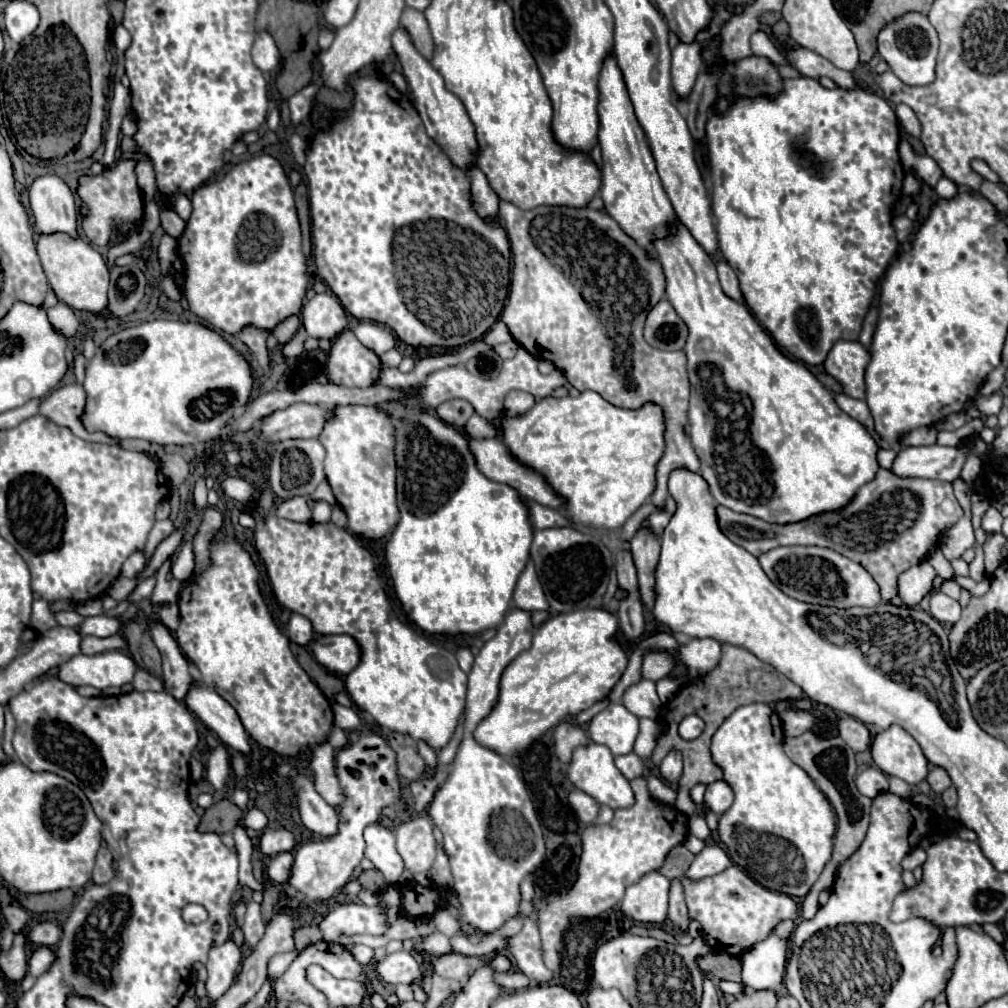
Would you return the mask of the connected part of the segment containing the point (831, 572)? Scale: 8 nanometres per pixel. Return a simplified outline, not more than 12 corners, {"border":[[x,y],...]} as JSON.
{"border":[[820,546],[758,558],[766,576],[808,604],[878,606],[858,562]]}

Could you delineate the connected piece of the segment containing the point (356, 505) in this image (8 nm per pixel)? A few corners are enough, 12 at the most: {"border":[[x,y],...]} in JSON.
{"border":[[336,406],[318,440],[348,530],[392,534],[394,436],[376,406]]}

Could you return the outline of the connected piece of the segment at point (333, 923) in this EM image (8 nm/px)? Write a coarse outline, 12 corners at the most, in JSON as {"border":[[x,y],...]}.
{"border":[[386,902],[342,904],[320,922],[326,942],[340,934],[382,936]]}

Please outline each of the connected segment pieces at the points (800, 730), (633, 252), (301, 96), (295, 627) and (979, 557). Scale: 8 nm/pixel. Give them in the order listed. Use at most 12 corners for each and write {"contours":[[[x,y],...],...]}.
{"contours":[[[796,708],[780,712],[784,736],[804,734],[816,722],[808,712]],[[502,200],[502,322],[580,392],[664,404],[670,472],[686,354],[642,336],[660,262],[592,208]],[[306,86],[290,98],[294,124],[310,114],[316,86]],[[300,614],[288,622],[288,638],[306,646],[314,638],[312,622]],[[976,544],[975,558],[969,564],[972,580],[980,582],[985,576],[983,546]]]}

